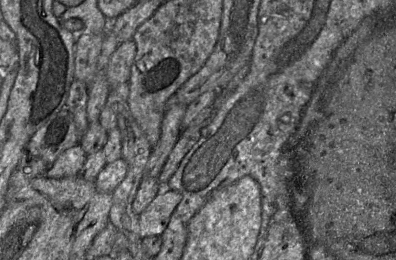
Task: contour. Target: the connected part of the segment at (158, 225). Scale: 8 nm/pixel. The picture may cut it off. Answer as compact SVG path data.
M161 186L161 191L158 193L158 195L155 196L155 198L152 200L152 202L146 207L146 209L139 215L139 218L138 218L138 223L139 223L139 235L141 236L141 238L144 238L144 237L147 237L147 236L161 236L162 233L164 232L164 230L166 229L168 223L169 223L169 220L170 220L170 217L173 213L173 211L175 210L176 206L178 205L178 203L181 201L181 194L176 192L176 191L162 191L162 186Z

